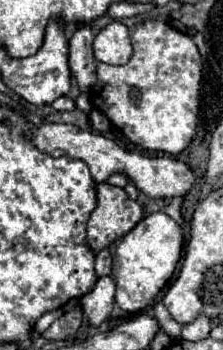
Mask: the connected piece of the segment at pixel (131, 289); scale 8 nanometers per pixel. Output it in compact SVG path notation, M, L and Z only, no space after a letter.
M165 212L147 214L131 232L123 236L123 240L118 242L115 248L112 271L117 284L115 302L127 312L145 310L173 276L175 266L181 258L181 246L183 246L183 234L173 218L169 218Z

